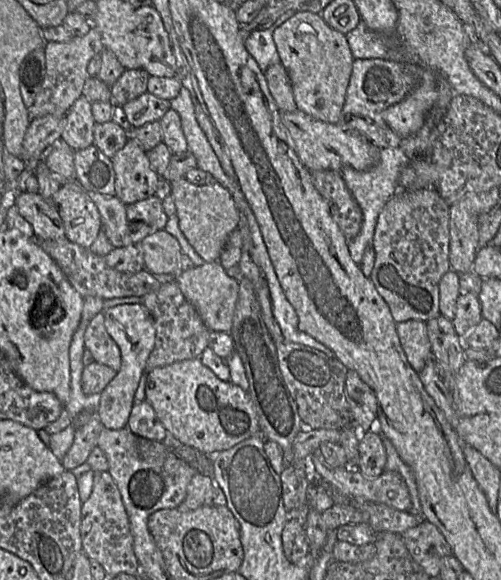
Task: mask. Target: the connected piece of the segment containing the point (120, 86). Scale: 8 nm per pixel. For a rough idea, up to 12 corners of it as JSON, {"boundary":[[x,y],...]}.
{"boundary":[[125,70],[110,86],[122,106],[147,92],[150,75]]}

